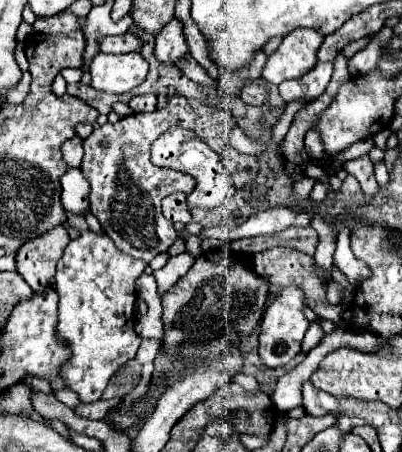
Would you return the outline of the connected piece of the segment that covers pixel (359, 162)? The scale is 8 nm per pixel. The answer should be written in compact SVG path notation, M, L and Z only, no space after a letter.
M365 154L365 156L359 156L359 158L355 158L355 160L349 160L349 162L345 162L343 164L343 168L347 170L347 172L351 172L357 180L359 180L359 184L361 184L361 188L363 188L363 192L367 192L367 194L373 194L375 190L377 190L377 180L375 180L375 174L373 174L373 162L369 160L369 156Z

